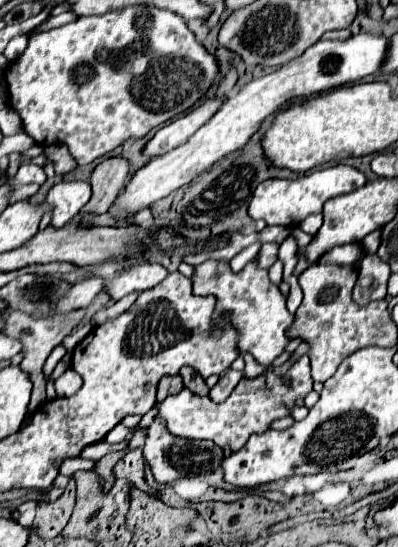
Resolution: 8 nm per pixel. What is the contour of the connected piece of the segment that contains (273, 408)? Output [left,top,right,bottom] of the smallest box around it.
[157,355,313,451]

